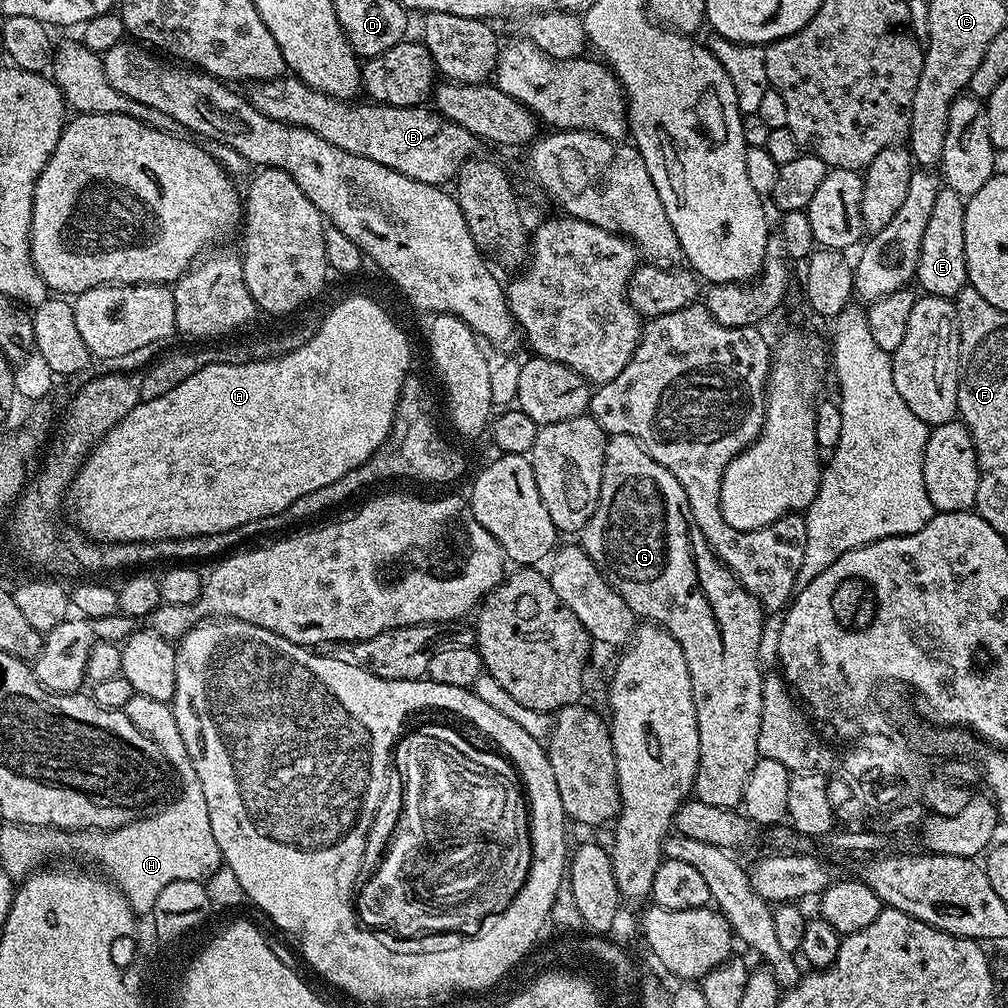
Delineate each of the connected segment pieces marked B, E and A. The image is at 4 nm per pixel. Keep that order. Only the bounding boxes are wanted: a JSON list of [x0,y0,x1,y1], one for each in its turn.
[[247,75,478,185],[914,186,968,298],[70,296,412,544]]

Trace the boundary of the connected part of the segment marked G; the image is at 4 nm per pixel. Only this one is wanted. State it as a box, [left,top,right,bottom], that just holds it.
[582,433,766,809]

